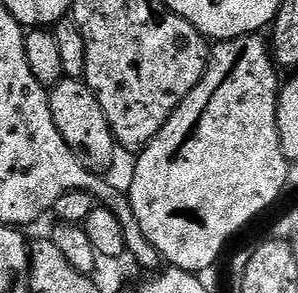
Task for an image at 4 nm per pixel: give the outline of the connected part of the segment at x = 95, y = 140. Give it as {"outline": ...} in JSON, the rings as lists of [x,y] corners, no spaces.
{"outline":[[[63,78],[55,88],[49,89],[49,94],[52,122],[56,122],[56,130],[60,130],[64,142],[68,142],[88,171],[106,174],[114,164],[116,141],[96,94],[82,78]]]}

